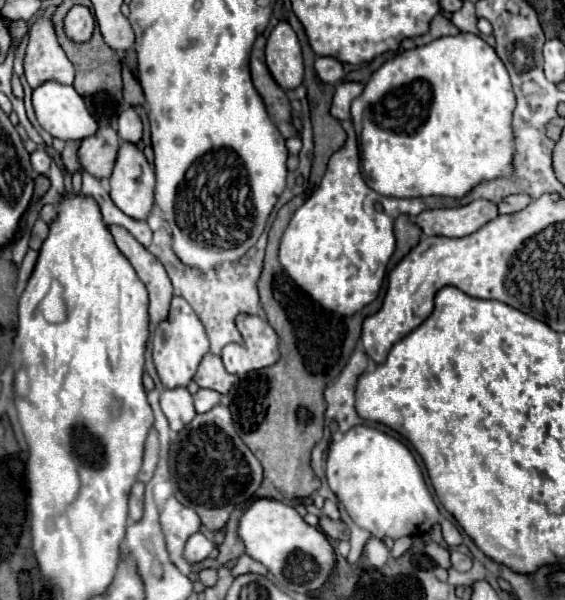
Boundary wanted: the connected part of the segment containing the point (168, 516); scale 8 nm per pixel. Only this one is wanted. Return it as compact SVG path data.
M174 495L168 497L162 515L160 515L160 525L166 537L166 545L168 545L168 553L172 563L184 573L190 573L190 563L186 563L182 559L182 551L184 551L184 543L190 535L194 535L200 529L200 517L196 515L194 509L184 507Z

